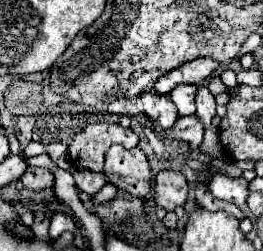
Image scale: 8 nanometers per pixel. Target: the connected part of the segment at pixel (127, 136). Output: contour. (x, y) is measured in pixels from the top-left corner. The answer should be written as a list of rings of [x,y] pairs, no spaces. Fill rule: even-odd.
[[[97,122],[75,136],[75,140],[69,144],[69,158],[73,164],[83,166],[91,172],[103,172],[105,152],[113,144],[135,148],[139,144],[139,136],[121,124]]]

